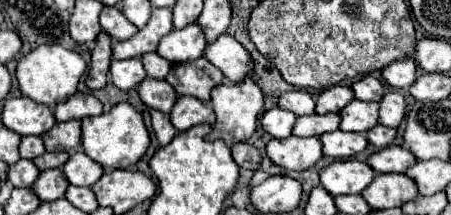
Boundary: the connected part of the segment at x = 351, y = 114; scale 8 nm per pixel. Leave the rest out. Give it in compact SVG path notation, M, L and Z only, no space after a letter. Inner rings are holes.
M353 100L341 110L341 130L346 132L367 132L379 124L379 104Z

